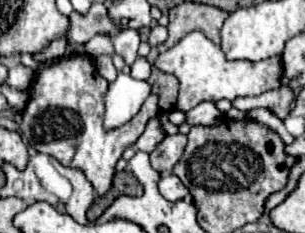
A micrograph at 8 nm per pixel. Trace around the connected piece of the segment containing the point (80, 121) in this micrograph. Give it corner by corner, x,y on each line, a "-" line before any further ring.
69,56
55,60
49,68
37,72
37,78
31,88
31,98
23,110
21,136
37,152
53,156
63,166
81,170
87,180
93,184
97,196
103,196
113,186
115,164
123,152
137,142
147,120
157,116
157,96
151,94
145,100
145,106
123,126
105,130
105,78
99,76
91,56

